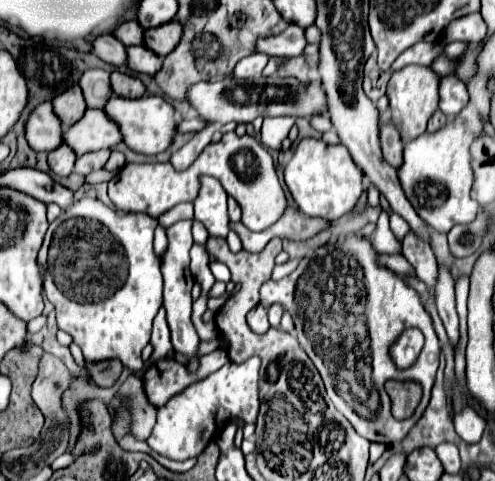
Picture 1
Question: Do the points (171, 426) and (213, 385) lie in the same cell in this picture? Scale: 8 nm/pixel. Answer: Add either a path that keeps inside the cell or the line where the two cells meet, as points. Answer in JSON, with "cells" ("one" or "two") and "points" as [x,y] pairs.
{"cells":"one","points":[[192,404]]}

